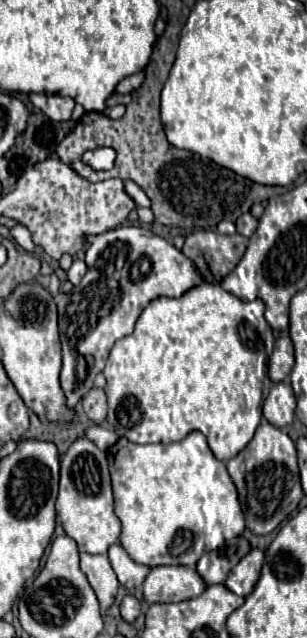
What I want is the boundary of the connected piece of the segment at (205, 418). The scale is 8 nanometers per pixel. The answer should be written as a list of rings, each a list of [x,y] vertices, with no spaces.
[[[201,283],[181,297],[153,299],[139,315],[135,331],[113,345],[103,369],[109,401],[107,423],[113,431],[135,443],[173,443],[191,431],[201,431],[219,461],[235,457],[253,439],[261,423],[267,355],[271,355],[275,343],[263,311],[261,299],[243,301],[211,283]]]

